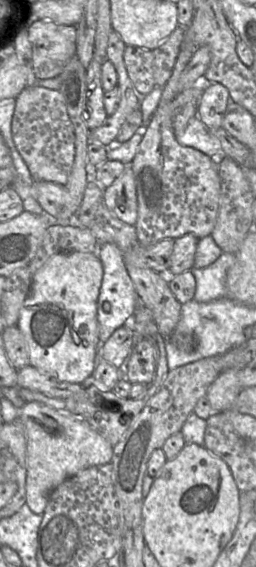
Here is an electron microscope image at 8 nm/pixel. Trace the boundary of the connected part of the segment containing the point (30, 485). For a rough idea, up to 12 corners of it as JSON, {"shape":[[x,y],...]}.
{"shape":[[39,402],[19,409],[26,432],[26,505],[113,447],[80,416]]}

